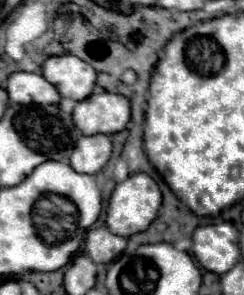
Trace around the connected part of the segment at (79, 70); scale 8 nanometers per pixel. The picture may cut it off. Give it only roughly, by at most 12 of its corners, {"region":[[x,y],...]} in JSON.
{"region":[[74,55],[48,57],[42,75],[62,97],[86,99],[96,71]]}

